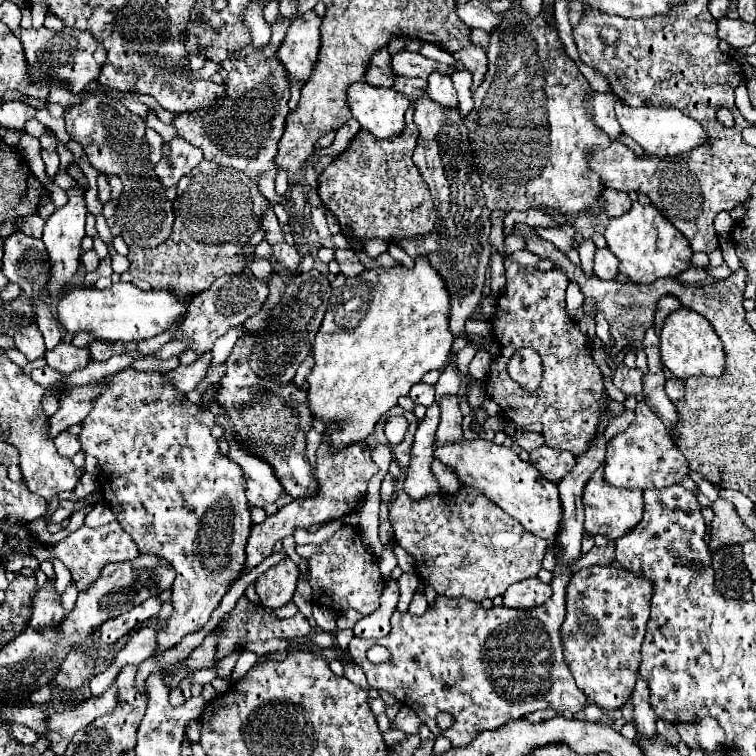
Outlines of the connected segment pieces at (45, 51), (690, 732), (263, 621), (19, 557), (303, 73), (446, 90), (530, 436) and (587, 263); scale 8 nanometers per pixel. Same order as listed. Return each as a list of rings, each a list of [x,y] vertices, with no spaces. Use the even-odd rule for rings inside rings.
[[[21,28],[19,40],[23,44],[25,62],[29,66],[31,80],[33,82],[41,82],[41,80],[67,82],[71,94],[79,94],[81,90],[85,90],[97,78],[107,58],[101,42],[97,42],[93,36],[85,34],[83,30],[75,30],[75,28],[63,28],[59,32],[49,30],[49,28],[39,28],[39,30]]]
[[[677,724],[677,732],[681,736],[681,742],[685,742],[689,748],[699,748],[697,744],[697,730],[693,724]]]
[[[241,596],[237,601],[235,608],[225,616],[225,620],[221,620],[223,630],[221,630],[221,638],[219,638],[219,646],[217,646],[217,660],[235,652],[235,646],[239,640],[243,642],[255,642],[255,640],[269,640],[269,638],[299,638],[299,636],[309,636],[311,634],[311,626],[309,622],[303,618],[303,614],[295,614],[293,618],[287,620],[279,620],[277,616],[269,614],[269,610],[265,610],[263,605],[259,606],[251,604],[246,596]]]
[[[14,552],[7,557],[5,562],[5,569],[13,573],[17,573],[19,569],[30,568],[32,570],[39,568],[39,562],[33,556],[26,554],[19,554]]]
[[[313,10],[305,12],[289,24],[287,34],[277,50],[277,60],[285,66],[289,82],[299,80],[299,84],[305,84],[309,80],[321,46],[319,26],[321,18]]]
[[[443,74],[429,76],[427,96],[441,108],[455,108],[457,106],[457,92],[453,88],[453,82],[451,82],[451,78],[445,78]]]
[[[527,430],[517,432],[517,434],[515,434],[515,440],[517,440],[517,444],[519,444],[523,450],[527,450],[527,452],[533,452],[535,448],[539,448],[539,446],[543,446],[543,444],[545,444],[541,434],[527,432]]]
[[[583,240],[579,244],[579,256],[581,256],[581,270],[585,276],[593,276],[593,254],[595,254],[595,244],[591,240]]]

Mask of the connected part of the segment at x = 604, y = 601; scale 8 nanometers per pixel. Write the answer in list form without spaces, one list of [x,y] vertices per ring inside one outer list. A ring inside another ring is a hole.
[[[589,566],[571,576],[567,586],[567,618],[561,626],[565,660],[587,698],[605,708],[621,708],[637,682],[641,642],[649,620],[653,584],[633,572],[609,566]]]

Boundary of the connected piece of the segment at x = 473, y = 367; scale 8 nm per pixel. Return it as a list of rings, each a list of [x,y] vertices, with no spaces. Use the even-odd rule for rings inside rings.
[[[477,350],[475,358],[473,358],[471,364],[469,364],[469,374],[471,374],[473,378],[481,378],[481,380],[483,380],[483,378],[487,376],[487,372],[489,372],[489,364],[491,364],[489,352]]]

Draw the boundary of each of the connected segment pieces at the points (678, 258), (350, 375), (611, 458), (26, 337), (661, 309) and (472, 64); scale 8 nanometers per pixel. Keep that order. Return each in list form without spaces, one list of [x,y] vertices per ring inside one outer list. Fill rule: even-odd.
[[[633,202],[629,212],[625,212],[623,216],[611,218],[609,226],[605,230],[605,240],[607,240],[607,248],[619,258],[619,272],[627,274],[635,284],[651,284],[657,278],[675,276],[675,274],[679,274],[679,272],[683,272],[683,270],[687,270],[691,266],[693,252],[689,248],[687,238],[681,232],[677,232],[677,228],[673,228],[671,222],[667,218],[663,218],[661,212],[653,204],[643,206],[639,202]]]
[[[415,258],[413,270],[407,270],[405,266],[395,266],[389,270],[375,268],[357,278],[347,278],[343,286],[333,290],[329,310],[325,312],[313,346],[315,366],[307,374],[307,406],[313,418],[339,426],[329,434],[331,452],[363,442],[373,432],[373,426],[381,414],[397,406],[399,396],[407,396],[423,374],[429,370],[441,370],[449,362],[453,334],[449,334],[447,316],[449,294],[445,284],[423,258]]]
[[[637,402],[635,420],[629,428],[607,442],[607,462],[605,462],[605,482],[617,488],[629,490],[649,490],[649,488],[667,488],[681,482],[689,474],[689,464],[671,442],[661,420],[645,408],[645,402]]]
[[[33,324],[33,326],[27,326],[25,330],[21,330],[17,336],[15,336],[15,348],[29,360],[37,360],[37,358],[43,358],[45,354],[45,344],[43,344],[43,338],[41,338],[41,332],[39,328]]]
[[[663,296],[663,298],[659,300],[657,310],[655,310],[655,332],[657,332],[657,334],[661,332],[661,326],[663,326],[663,322],[665,322],[665,318],[667,318],[671,312],[675,312],[677,308],[681,308],[681,302],[675,300],[673,296]]]
[[[469,44],[469,46],[465,46],[465,50],[459,50],[455,54],[455,58],[461,60],[467,70],[473,72],[473,86],[477,88],[483,82],[485,72],[487,72],[487,54],[485,54],[485,50],[481,50],[479,46]]]

